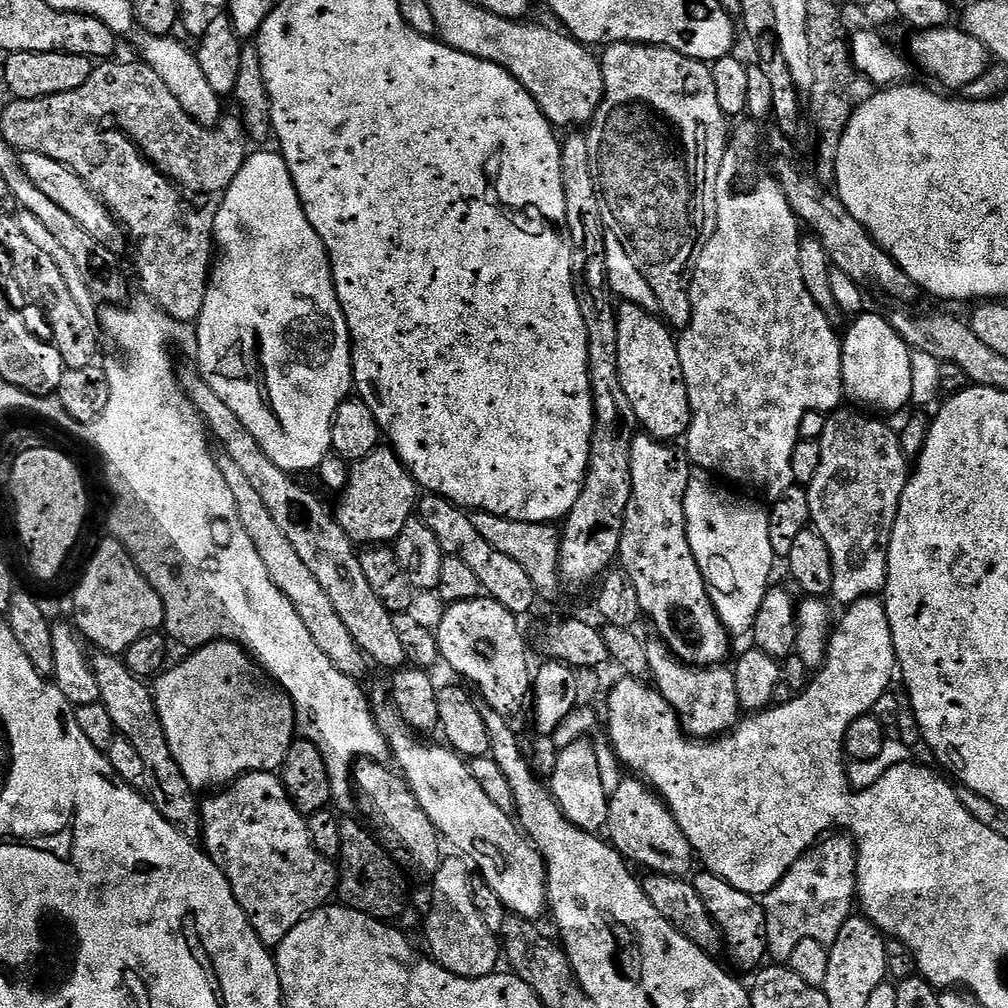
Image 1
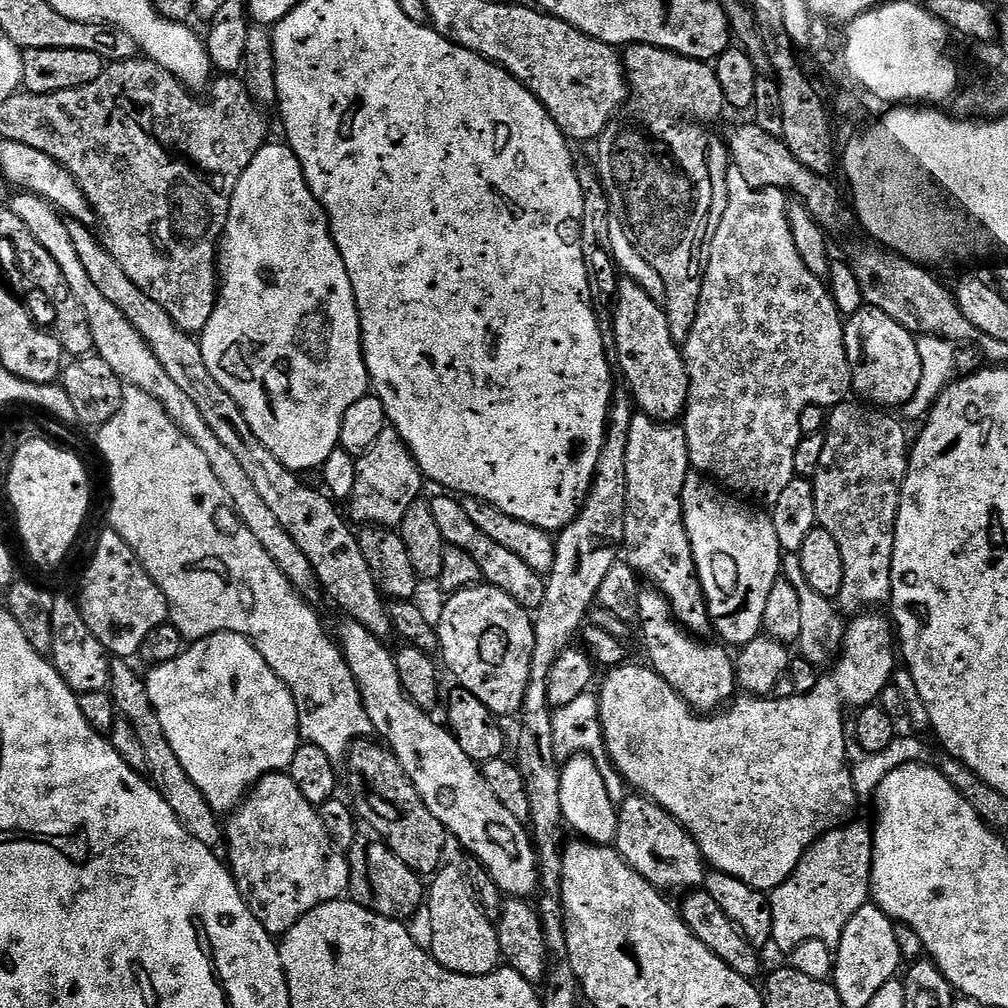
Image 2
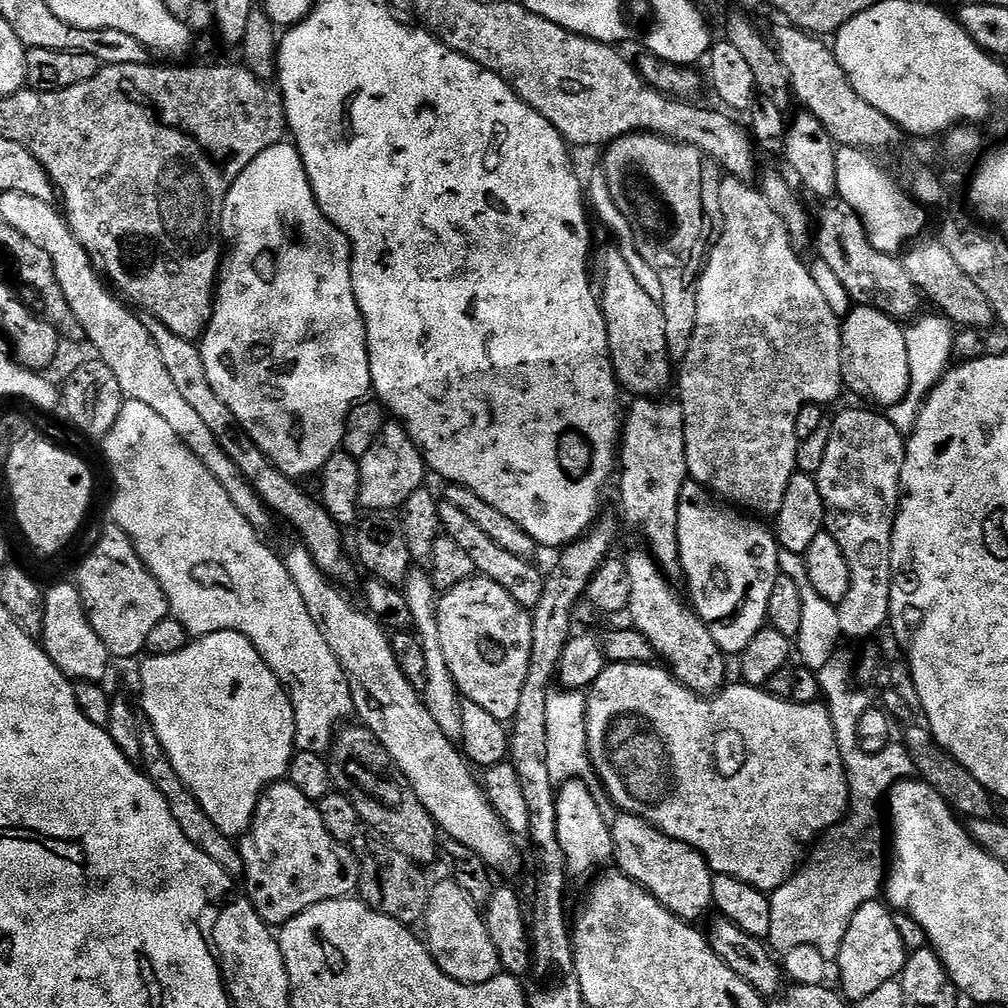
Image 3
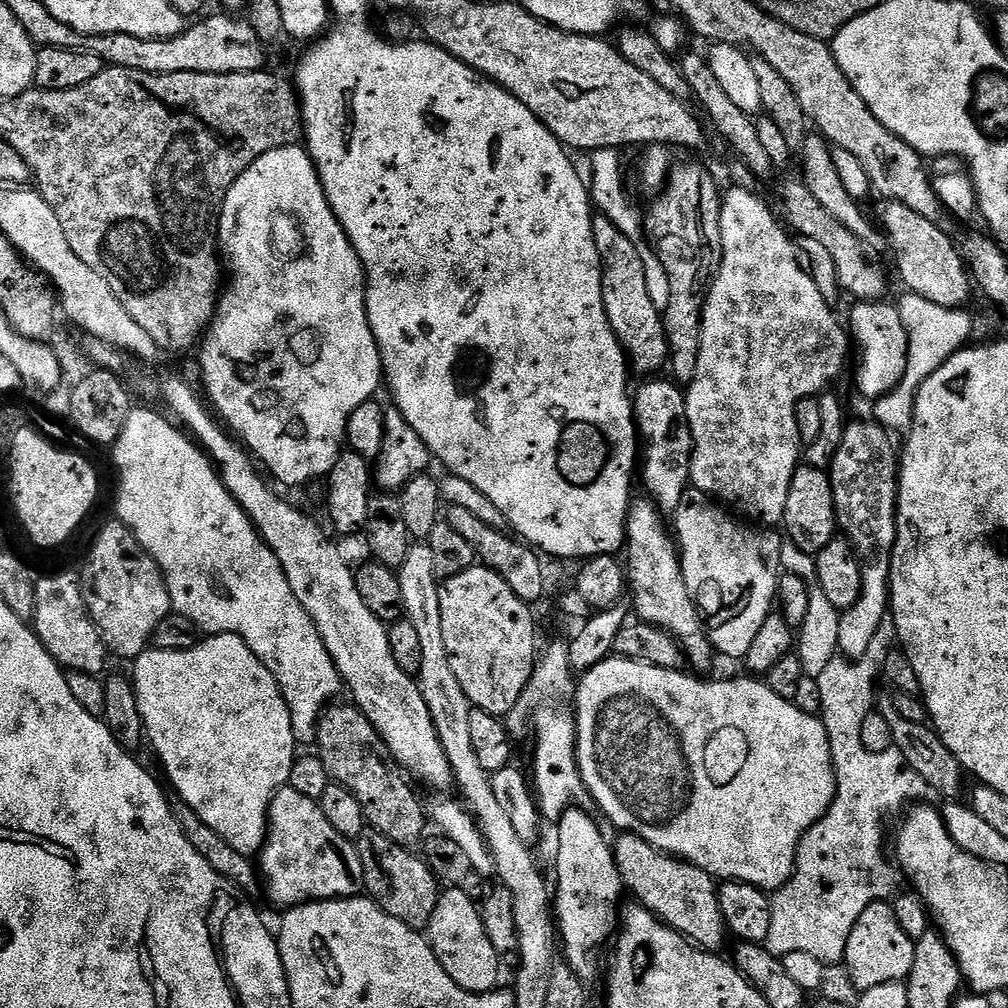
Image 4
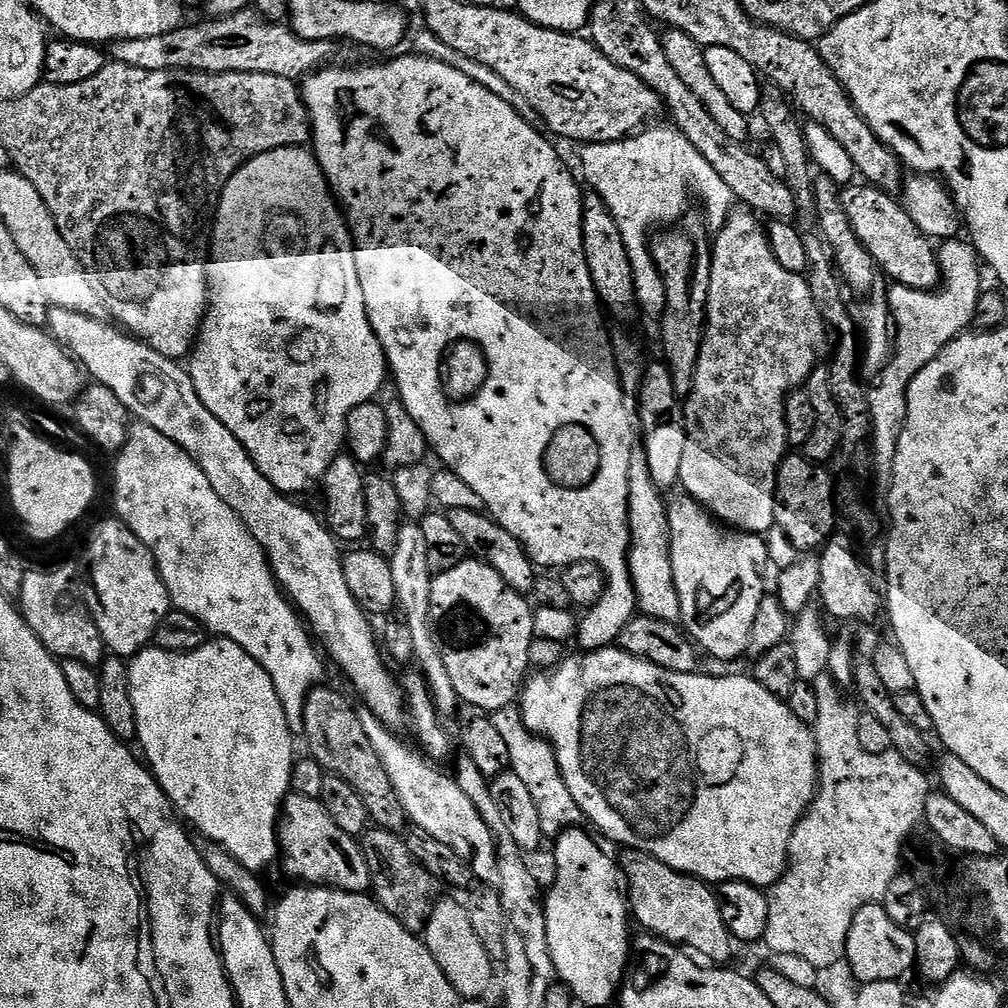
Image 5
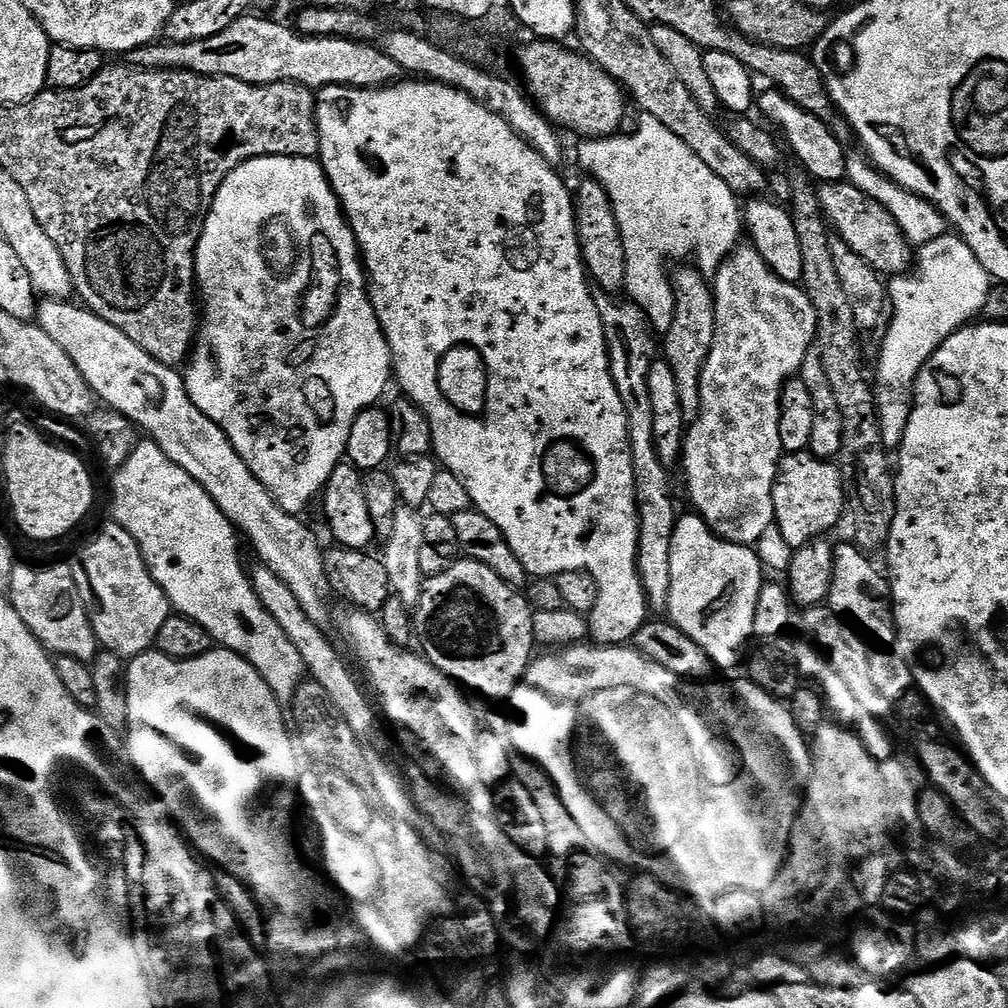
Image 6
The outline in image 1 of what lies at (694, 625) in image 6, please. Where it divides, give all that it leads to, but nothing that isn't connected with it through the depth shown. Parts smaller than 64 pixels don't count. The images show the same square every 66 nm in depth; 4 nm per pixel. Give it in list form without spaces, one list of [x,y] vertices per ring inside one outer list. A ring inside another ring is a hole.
[[[707,470],[693,471],[692,477],[688,480],[684,509],[688,518],[688,540],[692,543],[696,560],[700,563],[709,589],[718,597],[715,601],[716,612],[719,613],[720,620],[729,628],[731,635],[736,637],[743,632],[751,633],[756,627],[760,607],[773,583],[772,567],[776,564],[778,548],[774,543],[774,529],[769,509],[755,504],[748,496],[739,496],[738,493],[731,492],[736,490],[729,487],[727,483],[724,485],[719,482],[724,483]]]

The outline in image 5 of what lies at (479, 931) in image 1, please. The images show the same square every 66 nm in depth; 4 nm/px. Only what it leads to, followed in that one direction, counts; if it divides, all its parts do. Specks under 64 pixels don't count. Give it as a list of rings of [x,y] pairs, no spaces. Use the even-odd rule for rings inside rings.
[[[437,899],[432,906],[428,924],[422,933],[424,945],[434,954],[434,962],[442,966],[442,974],[458,990],[458,994],[469,998],[487,997],[488,987],[492,984],[492,962],[494,956],[486,950],[474,930],[472,913],[463,908],[456,900]]]

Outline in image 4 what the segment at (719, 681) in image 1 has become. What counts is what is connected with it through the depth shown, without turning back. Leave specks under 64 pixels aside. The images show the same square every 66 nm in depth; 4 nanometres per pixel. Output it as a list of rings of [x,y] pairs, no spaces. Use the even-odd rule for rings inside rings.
[[[636,498],[629,503],[622,556],[626,561],[626,588],[636,607],[635,619],[669,632],[680,643],[687,667],[693,673],[708,674],[714,649],[696,603],[690,598],[690,590],[686,590],[678,545],[669,525],[667,528],[660,519],[661,513],[647,499]]]

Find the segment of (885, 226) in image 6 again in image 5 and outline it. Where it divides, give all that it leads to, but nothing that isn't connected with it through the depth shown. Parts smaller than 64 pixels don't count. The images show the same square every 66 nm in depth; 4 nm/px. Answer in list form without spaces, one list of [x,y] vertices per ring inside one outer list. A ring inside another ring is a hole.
[[[869,184],[854,185],[847,185],[841,191],[842,206],[857,238],[867,248],[867,252],[873,256],[879,271],[886,274],[890,281],[896,284],[905,284],[907,288],[914,288],[923,292],[933,291],[942,280],[938,252],[933,241],[915,225],[909,209],[899,199],[894,200],[891,193],[874,188]]]

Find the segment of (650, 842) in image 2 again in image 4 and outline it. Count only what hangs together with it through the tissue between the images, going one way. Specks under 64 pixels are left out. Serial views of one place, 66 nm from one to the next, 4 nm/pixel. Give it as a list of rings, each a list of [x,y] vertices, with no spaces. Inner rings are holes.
[[[617,836],[617,840],[614,840],[614,851],[618,874],[625,889],[636,895],[633,896],[635,903],[650,910],[662,923],[687,936],[704,951],[719,953],[719,948],[724,944],[726,929],[718,902],[718,884],[714,877],[686,860],[679,860],[677,856],[660,852],[641,836]]]

